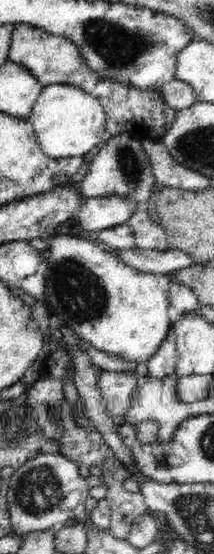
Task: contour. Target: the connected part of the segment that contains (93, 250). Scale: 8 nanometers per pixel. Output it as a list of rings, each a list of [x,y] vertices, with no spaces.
[[[82,236],[47,239],[50,256],[46,295],[49,315],[56,315],[80,339],[126,361],[148,361],[170,331],[168,275],[140,273],[119,257]]]

